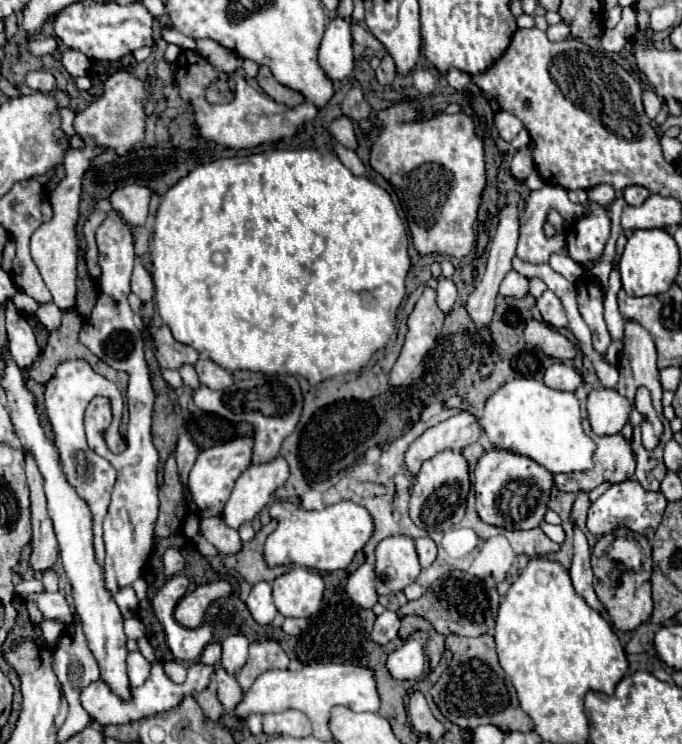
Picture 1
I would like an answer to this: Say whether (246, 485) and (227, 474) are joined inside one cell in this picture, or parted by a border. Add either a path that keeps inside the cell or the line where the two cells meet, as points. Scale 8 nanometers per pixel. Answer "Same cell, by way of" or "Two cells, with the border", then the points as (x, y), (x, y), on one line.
Two cells, with the border (221, 517), (236, 481), (251, 464)

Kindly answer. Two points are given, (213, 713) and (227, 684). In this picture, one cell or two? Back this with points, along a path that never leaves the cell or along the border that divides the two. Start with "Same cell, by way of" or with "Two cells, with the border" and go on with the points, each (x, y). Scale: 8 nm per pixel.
Two cells, with the border (213, 682), (217, 688), (217, 696), (220, 700), (220, 703), (222, 703), (223, 705), (224, 713)

